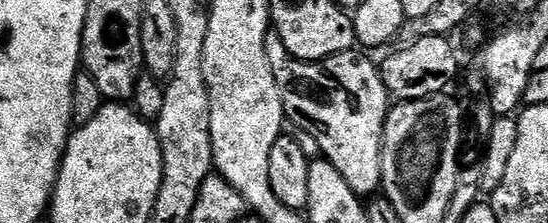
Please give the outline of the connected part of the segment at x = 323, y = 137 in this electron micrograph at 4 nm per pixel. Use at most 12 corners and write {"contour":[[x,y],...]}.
{"contour":[[265,51],[283,116],[360,199],[383,183],[389,94],[363,51]]}

